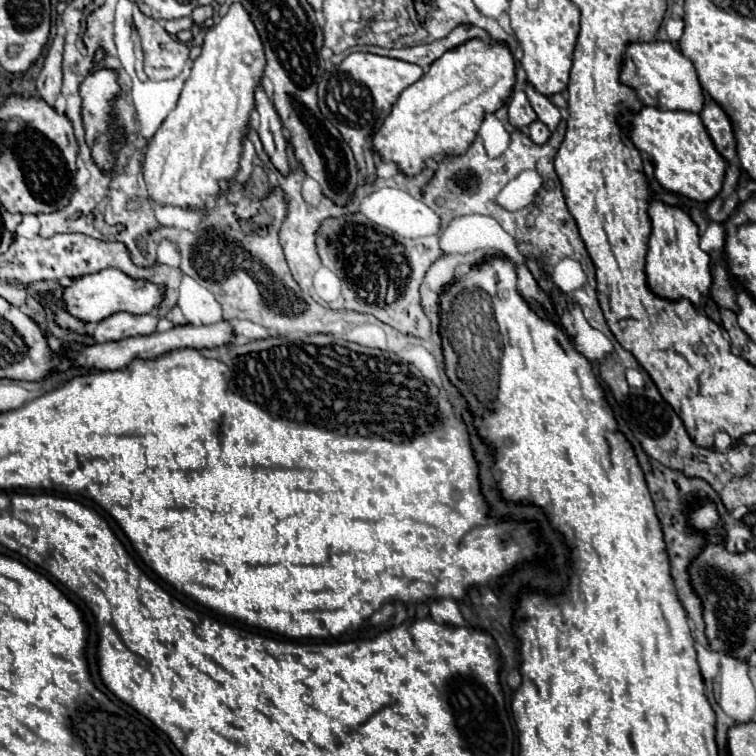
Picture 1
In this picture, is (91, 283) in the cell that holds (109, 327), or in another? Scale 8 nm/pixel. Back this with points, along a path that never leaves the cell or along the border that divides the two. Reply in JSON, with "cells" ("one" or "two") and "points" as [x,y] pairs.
{"cells":"two","points":[[98,323],[101,322],[104,318],[107,318],[108,316],[111,316],[112,314],[121,311],[135,315],[154,313]]}

